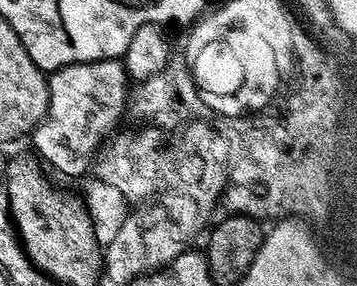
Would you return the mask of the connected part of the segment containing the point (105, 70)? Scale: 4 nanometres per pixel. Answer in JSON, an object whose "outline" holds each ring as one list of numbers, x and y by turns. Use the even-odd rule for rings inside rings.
{"outline":[[116,58,113,60,94,60,88,64,66,64,63,68,56,68,47,76,47,85,49,86,49,110,47,117,41,121,31,133,29,143,32,144,34,155,40,161,43,161,49,168,50,166,56,168,63,176,83,176,92,171,93,165,96,160,96,155,101,148,103,148,105,141,120,127,119,119,124,118,125,113,128,111,129,103,129,77,126,68,123,66,122,59]]}

